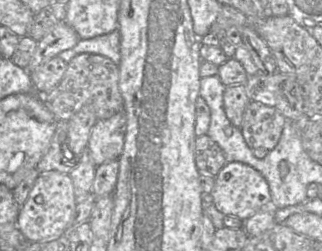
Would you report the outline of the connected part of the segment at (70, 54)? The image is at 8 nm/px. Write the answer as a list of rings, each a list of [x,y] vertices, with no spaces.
[[[114,30],[111,33],[100,35],[91,39],[79,39],[71,49],[62,51],[58,56],[69,63],[72,58],[81,53],[91,53],[105,56],[116,65],[120,62],[120,33]]]

